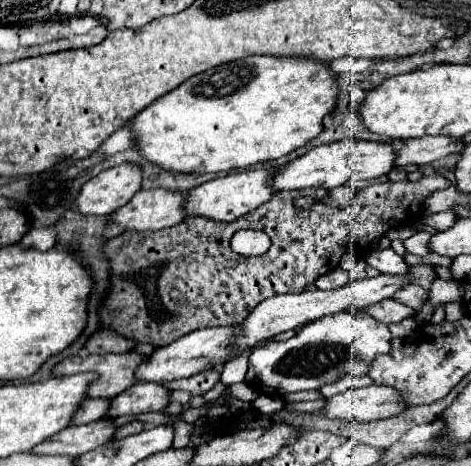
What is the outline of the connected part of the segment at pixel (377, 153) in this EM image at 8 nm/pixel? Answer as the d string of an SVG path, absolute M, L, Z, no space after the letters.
M340 140L326 146L312 148L304 156L290 164L280 166L280 174L274 178L276 190L298 190L298 188L336 188L354 180L372 180L386 176L396 166L398 152L388 142L364 142L364 140Z

